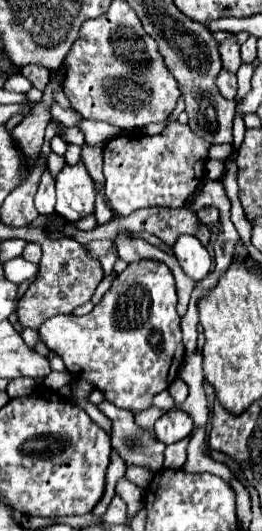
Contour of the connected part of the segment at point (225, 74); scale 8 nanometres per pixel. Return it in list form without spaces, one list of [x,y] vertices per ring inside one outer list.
[[[221,69],[215,83],[217,83],[219,93],[225,99],[235,99],[235,95],[237,95],[237,77],[235,77],[235,73],[231,73],[227,69]]]

